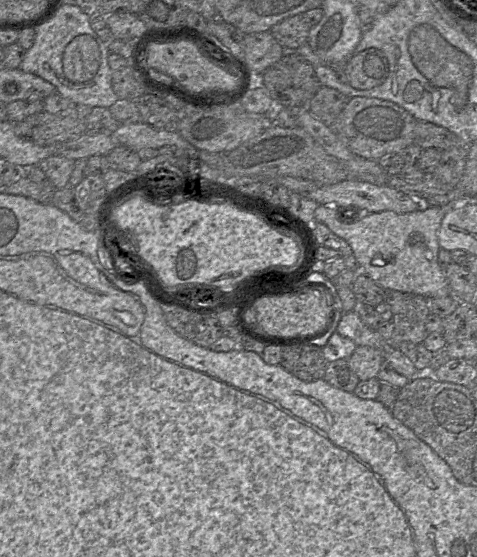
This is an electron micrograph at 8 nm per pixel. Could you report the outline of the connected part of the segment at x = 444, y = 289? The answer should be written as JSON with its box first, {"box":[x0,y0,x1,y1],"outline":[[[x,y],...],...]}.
{"box":[314,204,453,298],"outline":[[[453,204],[444,206],[421,205],[413,212],[399,214],[393,211],[363,213],[360,210],[344,210],[345,207],[319,205],[314,212],[314,222],[325,224],[335,235],[345,240],[360,265],[360,272],[368,275],[386,291],[399,291],[426,298],[449,296],[449,283],[445,271],[438,264],[438,230],[445,214]]]}

